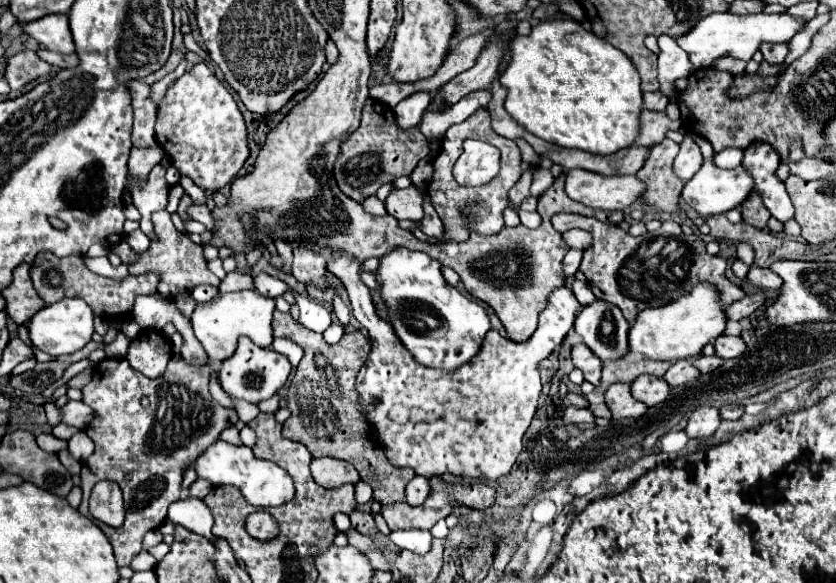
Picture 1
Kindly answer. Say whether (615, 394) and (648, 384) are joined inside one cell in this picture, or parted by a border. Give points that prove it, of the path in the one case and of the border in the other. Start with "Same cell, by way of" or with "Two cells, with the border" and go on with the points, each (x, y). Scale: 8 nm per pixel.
Two cells, with the border (631, 384), (632, 395), (638, 401), (641, 401), (642, 403), (644, 403), (644, 405), (647, 405), (649, 408)

